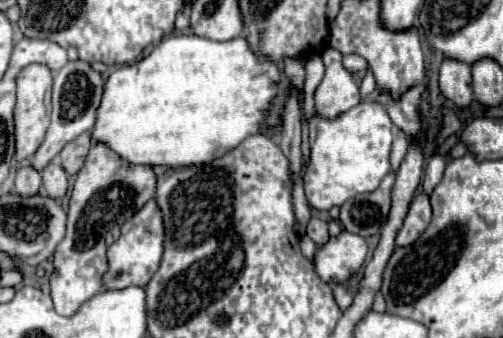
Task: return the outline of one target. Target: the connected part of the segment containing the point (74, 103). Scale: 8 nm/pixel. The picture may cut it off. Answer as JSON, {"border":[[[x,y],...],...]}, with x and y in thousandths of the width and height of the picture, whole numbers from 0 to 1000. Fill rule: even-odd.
{"border":[[[137,180],[113,222],[105,240],[105,340],[101,340],[101,376],[93,388],[93,405],[85,417],[85,429],[78,435],[78,447],[70,453],[62,488],[70,500],[85,500],[101,470],[113,464],[113,453],[141,423],[145,411],[153,411],[161,393],[181,388],[189,376],[189,334],[201,311],[201,287],[209,269],[209,234],[201,216],[193,216],[181,186],[173,180]]]}

